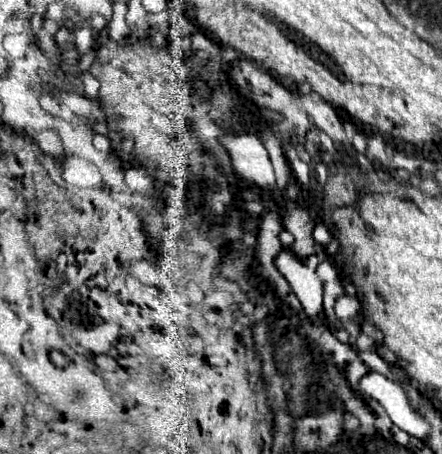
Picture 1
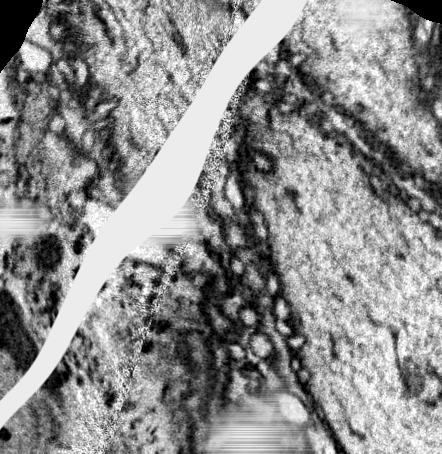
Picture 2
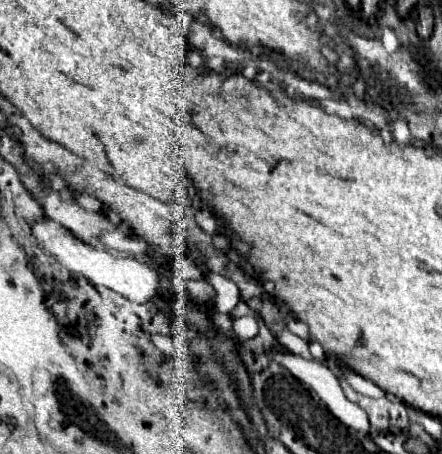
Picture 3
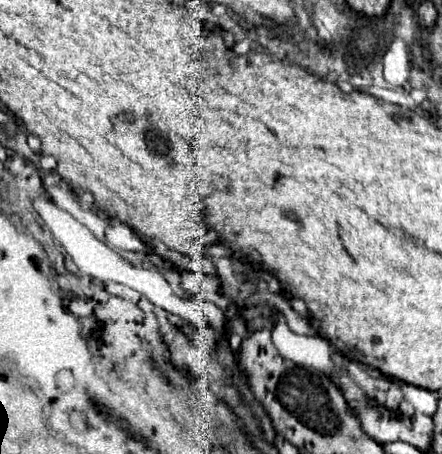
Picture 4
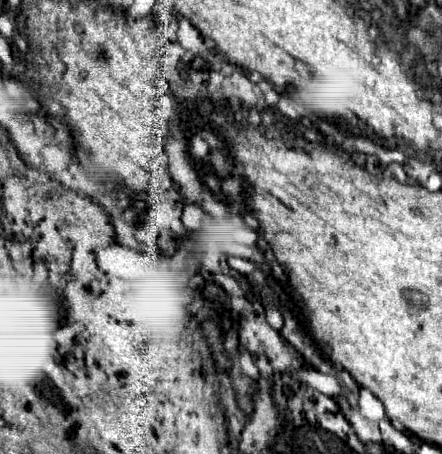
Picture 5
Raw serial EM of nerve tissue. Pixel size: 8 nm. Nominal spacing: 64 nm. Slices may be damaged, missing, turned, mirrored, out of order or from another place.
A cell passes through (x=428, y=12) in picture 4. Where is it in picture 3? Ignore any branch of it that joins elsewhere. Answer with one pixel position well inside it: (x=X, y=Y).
(x=425, y=25)

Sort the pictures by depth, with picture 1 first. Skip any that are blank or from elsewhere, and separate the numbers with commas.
1, 5, 2, 3, 4

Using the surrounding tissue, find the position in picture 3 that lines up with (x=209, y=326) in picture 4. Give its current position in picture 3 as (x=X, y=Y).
(x=187, y=335)

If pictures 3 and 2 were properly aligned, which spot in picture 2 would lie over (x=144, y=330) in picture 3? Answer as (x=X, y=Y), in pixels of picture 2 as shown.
(x=117, y=295)

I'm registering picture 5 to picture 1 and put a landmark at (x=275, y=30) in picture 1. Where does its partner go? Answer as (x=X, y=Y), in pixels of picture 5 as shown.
(x=258, y=39)

